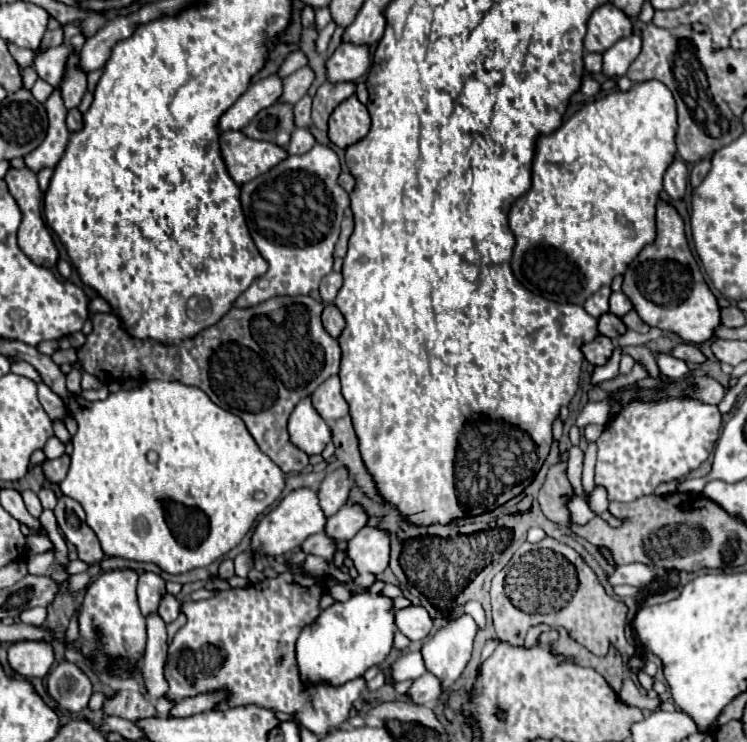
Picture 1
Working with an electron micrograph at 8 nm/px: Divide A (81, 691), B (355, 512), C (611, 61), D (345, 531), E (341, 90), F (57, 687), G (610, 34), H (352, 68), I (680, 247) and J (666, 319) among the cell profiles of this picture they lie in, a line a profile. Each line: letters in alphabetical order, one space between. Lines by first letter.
A F
B D
C
E
G
H
I J

